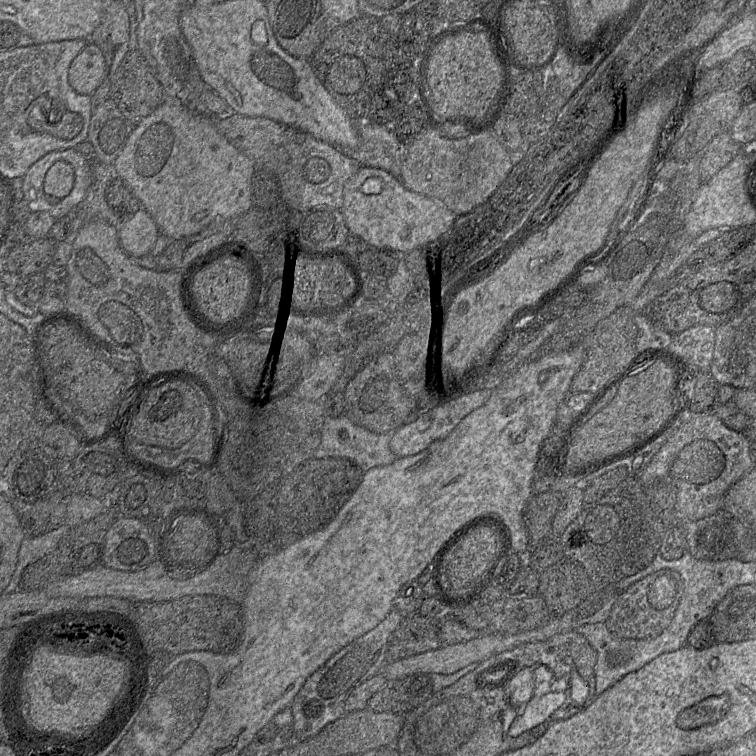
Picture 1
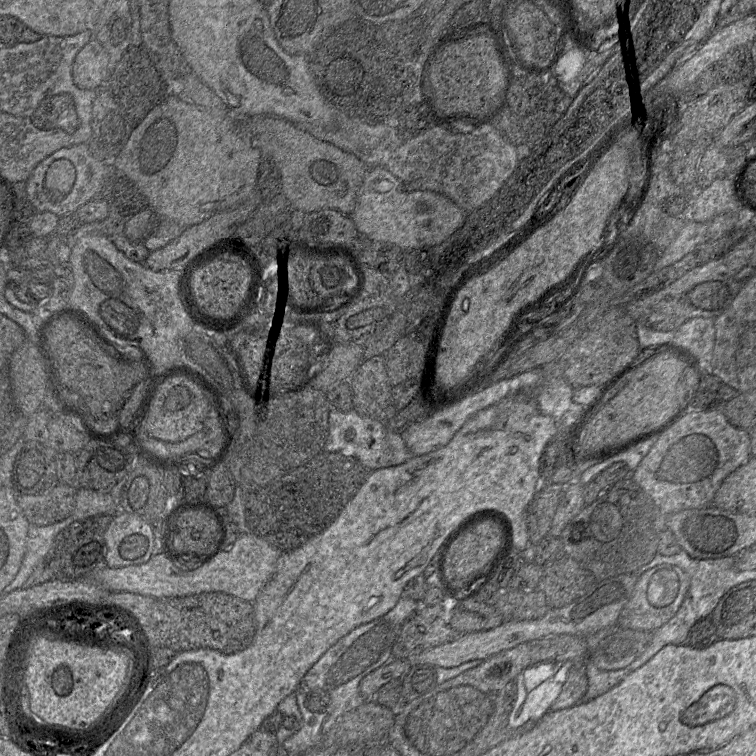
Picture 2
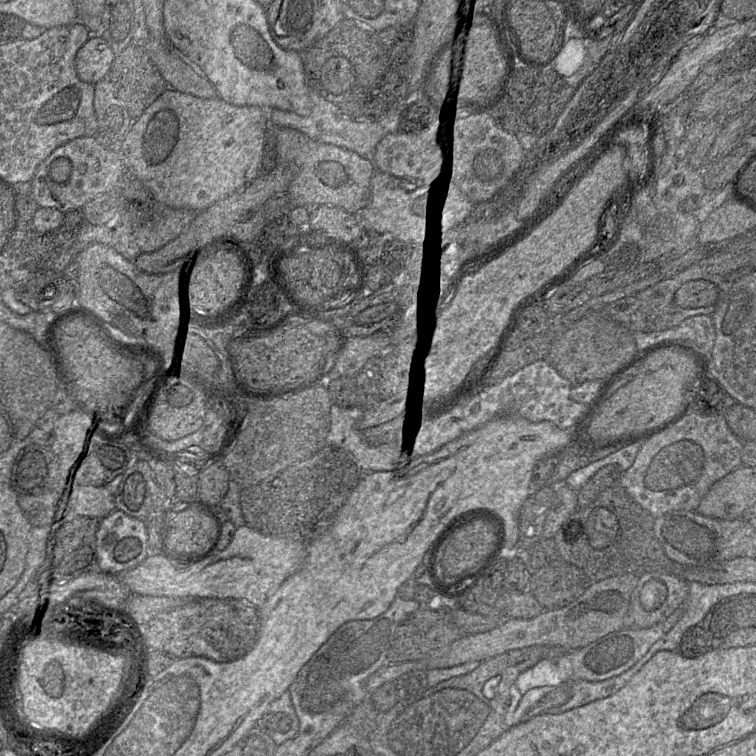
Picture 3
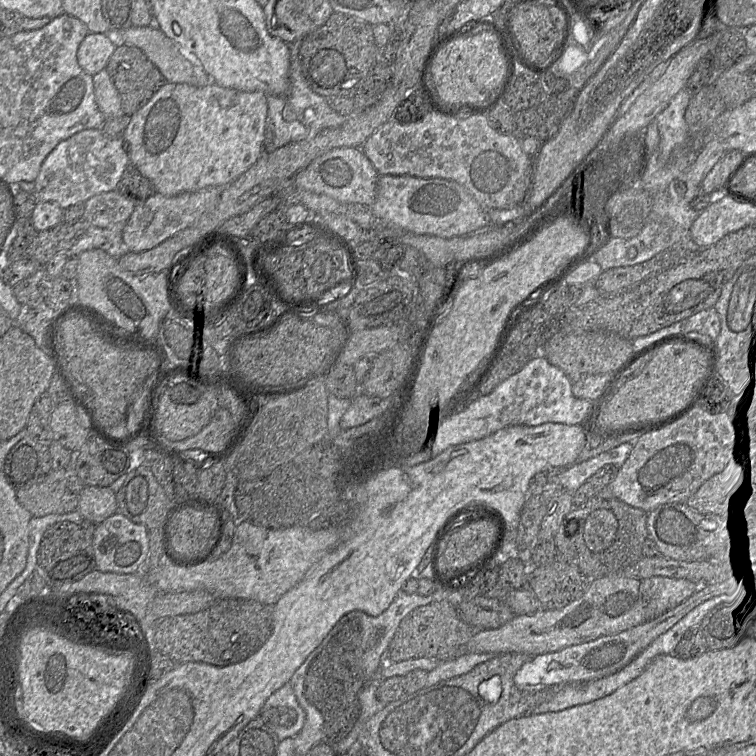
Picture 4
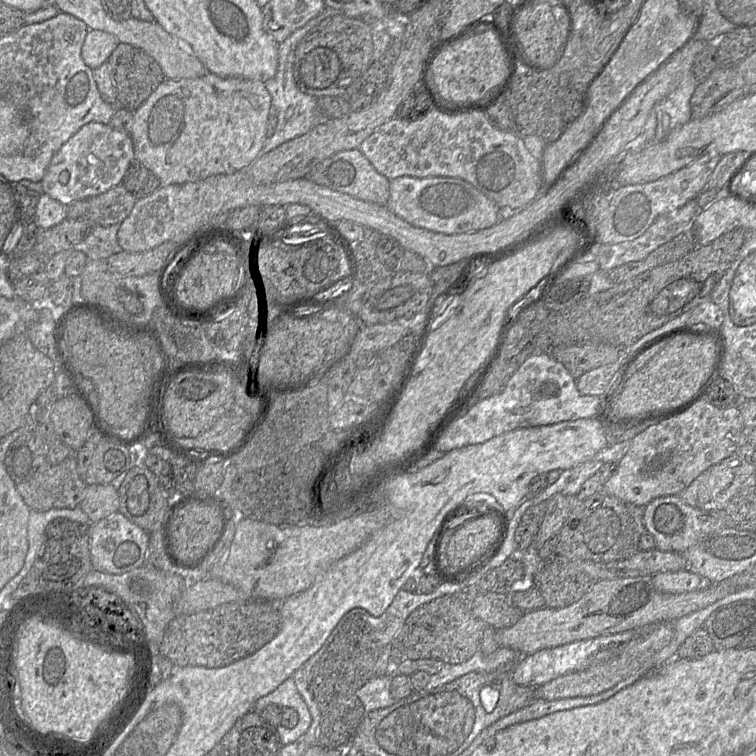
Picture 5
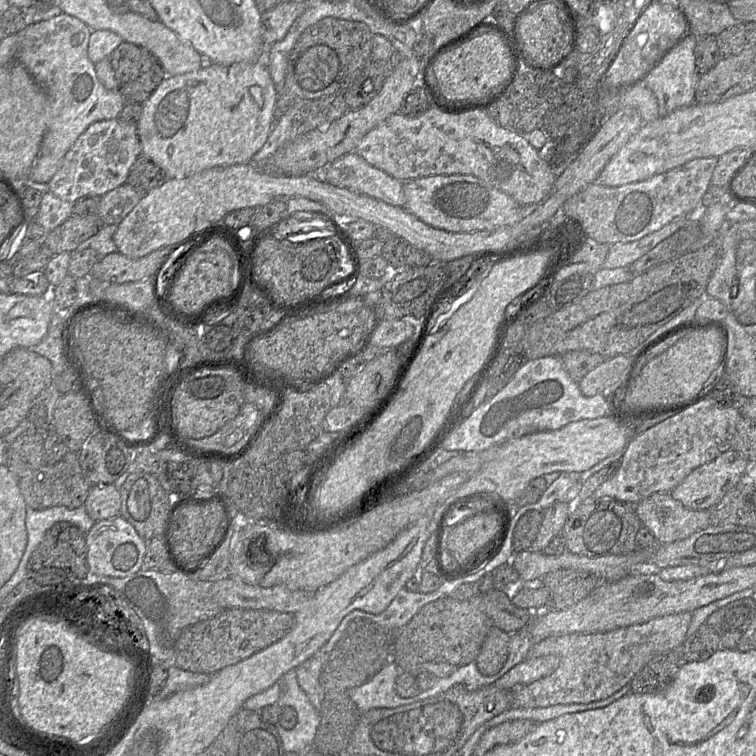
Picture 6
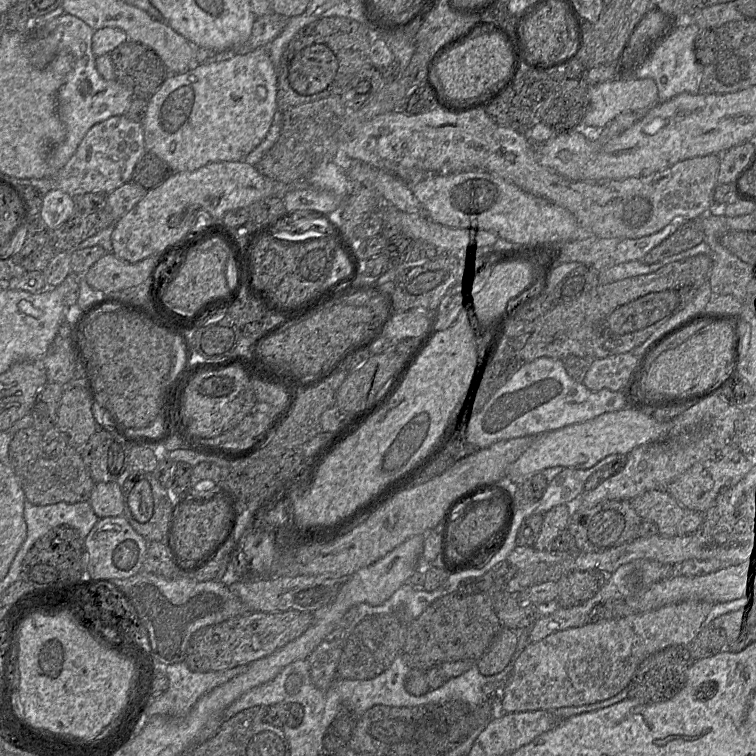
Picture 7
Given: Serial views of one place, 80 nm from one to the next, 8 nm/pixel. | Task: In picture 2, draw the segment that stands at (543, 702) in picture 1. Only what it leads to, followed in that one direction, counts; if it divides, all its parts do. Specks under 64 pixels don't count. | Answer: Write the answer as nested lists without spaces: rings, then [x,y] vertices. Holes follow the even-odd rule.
[[[541,684],[529,690],[527,696],[519,700],[519,694],[512,701],[512,709],[507,718],[506,725],[511,731],[524,725],[527,721],[539,721],[544,714],[549,712],[549,708],[560,692],[556,688]]]

